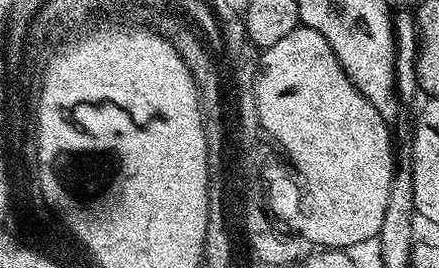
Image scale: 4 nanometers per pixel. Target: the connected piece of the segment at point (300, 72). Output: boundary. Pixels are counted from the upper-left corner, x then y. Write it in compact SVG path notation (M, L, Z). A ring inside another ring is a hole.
M299 24L295 30L288 32L288 36L284 36L284 40L276 40L276 44L265 47L261 54L262 56L256 62L262 68L260 81L256 85L260 116L262 122L266 122L265 127L268 128L271 138L284 143L287 155L292 156L294 162L298 162L300 176L304 180L308 180L308 212L310 213L308 237L318 238L318 248L351 248L350 246L358 246L361 242L373 243L380 232L380 224L384 224L384 212L388 209L388 192L392 188L392 180L396 173L394 146L390 143L390 130L386 127L389 126L387 119L382 118L380 112L376 112L376 108L372 108L372 104L368 104L368 100L364 100L364 96L354 87L352 80L344 72L336 52L332 52L328 40L324 36L320 36L320 32Z

